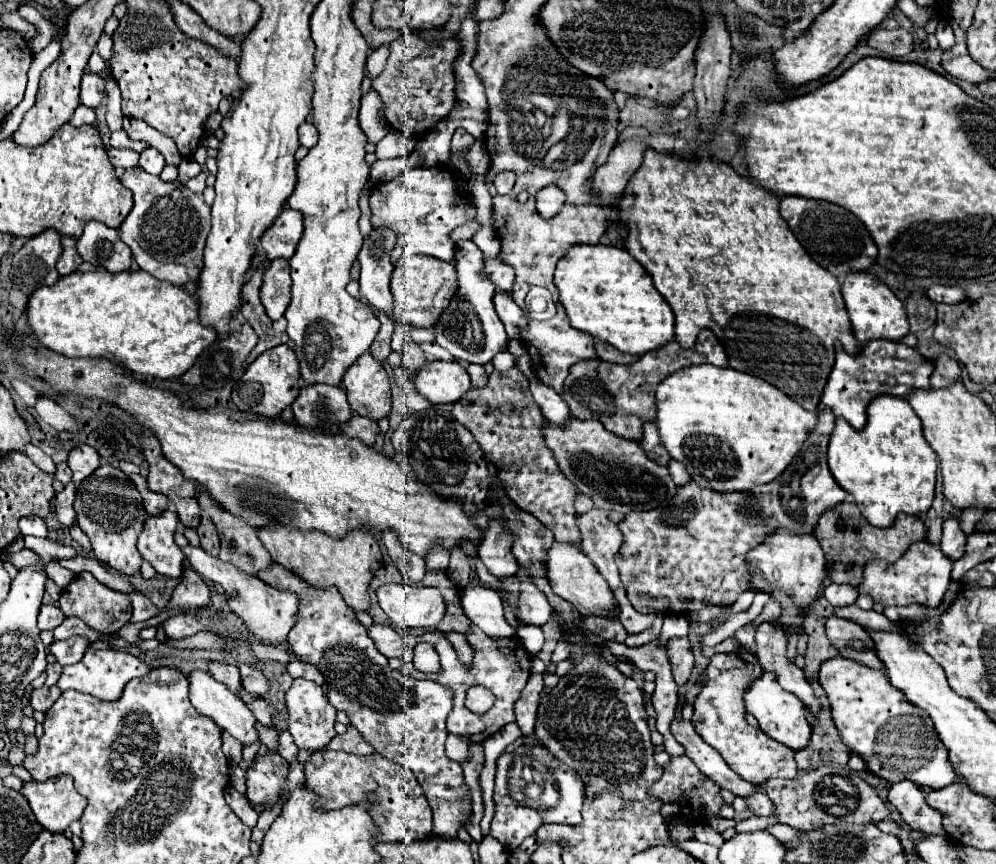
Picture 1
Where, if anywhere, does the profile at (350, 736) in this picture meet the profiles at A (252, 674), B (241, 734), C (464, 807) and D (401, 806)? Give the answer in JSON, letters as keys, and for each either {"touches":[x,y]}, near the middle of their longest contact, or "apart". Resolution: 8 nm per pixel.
{"A":"apart","B":"apart","C":{"touches":[362,737]},"D":{"touches":[349,752]}}

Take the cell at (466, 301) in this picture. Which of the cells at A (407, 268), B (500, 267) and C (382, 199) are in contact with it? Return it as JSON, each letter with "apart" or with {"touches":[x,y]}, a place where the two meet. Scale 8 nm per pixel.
{"A":{"touches":[451,297]},"B":{"touches":[486,276]},"C":{"touches":[454,254]}}

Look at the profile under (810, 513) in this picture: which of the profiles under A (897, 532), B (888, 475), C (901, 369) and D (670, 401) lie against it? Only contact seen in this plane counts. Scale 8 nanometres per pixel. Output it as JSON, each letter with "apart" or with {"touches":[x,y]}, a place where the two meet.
{"A":{"touches":[828,510]},"B":{"touches":[827,463]},"C":{"touches":[830,411]},"D":{"touches":[766,482]}}

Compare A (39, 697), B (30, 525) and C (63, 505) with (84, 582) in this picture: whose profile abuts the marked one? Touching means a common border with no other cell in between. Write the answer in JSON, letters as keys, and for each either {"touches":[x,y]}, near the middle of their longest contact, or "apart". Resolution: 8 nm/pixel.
{"A":"apart","B":"apart","C":"apart"}

